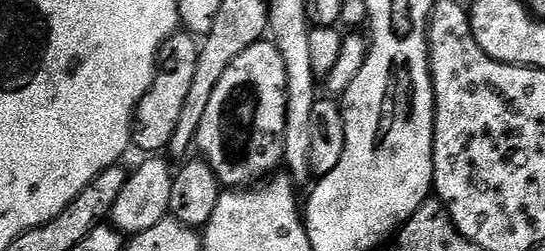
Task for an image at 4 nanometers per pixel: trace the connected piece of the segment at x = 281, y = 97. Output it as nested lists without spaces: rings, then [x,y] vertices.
[[[271,43],[247,47],[247,51],[243,51],[243,55],[223,71],[223,79],[219,79],[215,91],[211,91],[211,103],[207,103],[195,142],[196,148],[201,148],[206,161],[204,164],[216,178],[218,186],[229,191],[245,191],[269,179],[264,177],[271,176],[277,165],[279,169],[285,152],[285,95],[285,72],[277,48]]]

